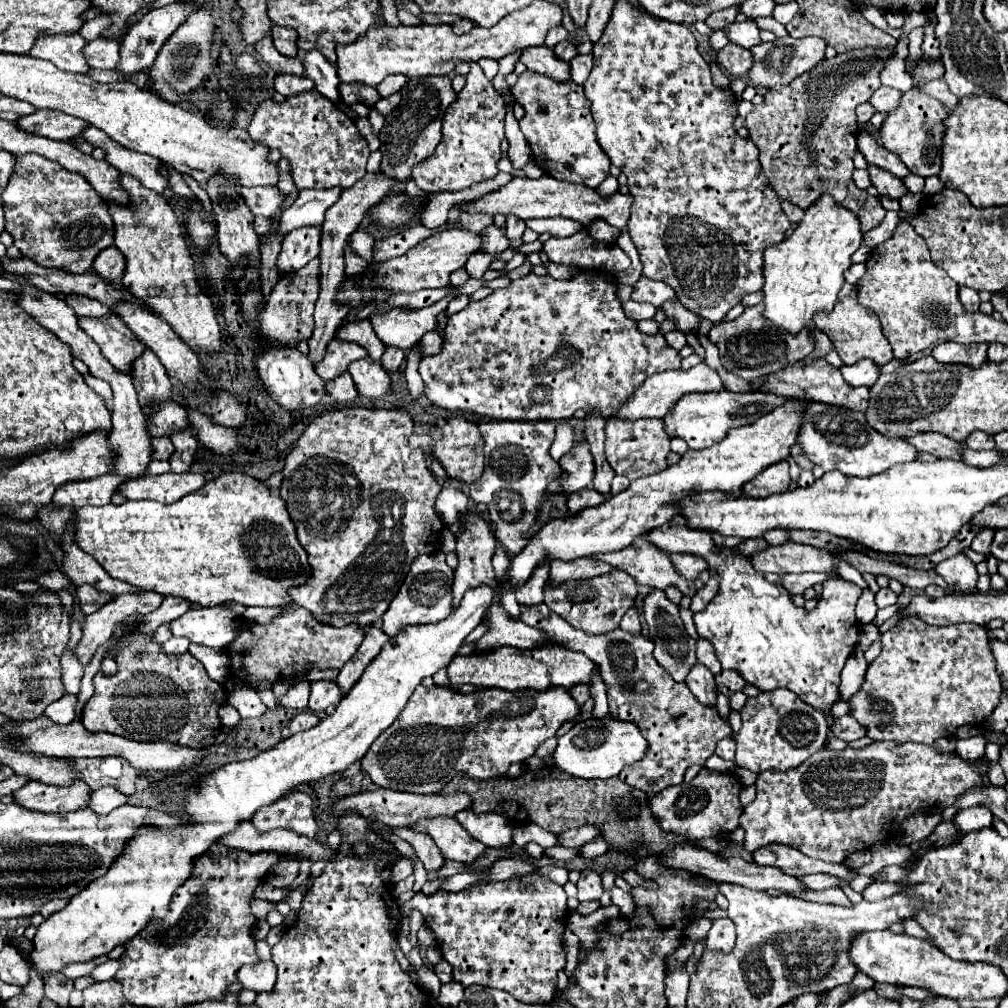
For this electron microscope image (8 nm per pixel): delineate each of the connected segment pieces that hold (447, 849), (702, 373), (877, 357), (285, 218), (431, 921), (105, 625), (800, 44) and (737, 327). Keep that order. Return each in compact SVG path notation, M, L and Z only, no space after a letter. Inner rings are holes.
M439 816L431 820L419 820L411 828L419 832L429 832L429 836L439 846L441 854L449 860L473 864L481 854L487 852L487 846L475 840L455 818Z
M705 362L689 368L689 370L669 370L669 372L661 372L657 376L649 376L649 380L645 380L645 384L641 384L633 396L629 396L629 400L621 406L621 410L615 414L619 418L629 418L629 420L637 420L637 418L665 418L667 412L673 410L673 404L677 404L677 400L681 400L681 396L685 394L693 394L693 392L719 392L725 390L723 380L719 378L719 374L709 368Z
M857 298L839 300L831 312L817 312L813 316L813 322L815 322L817 328L821 328L829 334L829 338L833 340L833 346L835 346L837 354L841 356L843 364L855 364L863 358L869 358L877 366L883 366L883 364L893 360L893 348L885 340L885 336L881 332L881 324L879 324L875 312L861 306L857 302Z
M341 188L327 190L301 190L293 206L285 208L279 218L277 230L271 230L269 236L285 238L291 230L303 226L321 226L323 216L331 204L335 204L341 196Z
M535 874L507 882L481 882L461 892L417 892L413 900L401 904L401 910L405 914L413 908L417 908L423 914L425 926L429 926L435 932L435 940L443 958L453 966L453 980L461 982L463 986L483 984L489 988L499 988L509 992L513 998L529 1004L553 1000L553 976L557 976L557 972L565 966L561 932L565 928L567 896L563 888L551 882L547 876Z
M145 592L139 594L121 594L115 596L109 604L103 604L97 612L85 616L83 622L83 638L77 646L77 656L83 662L83 666L91 660L95 648L103 642L107 642L113 634L113 628L123 622L129 614L149 614L163 602L163 596L157 592Z
M777 38L775 42L761 42L757 46L751 48L753 52L753 68L749 70L749 86L759 88L759 90L767 90L773 86L787 86L791 84L797 76L801 76L803 72L811 70L813 66L817 66L823 60L825 54L825 42L819 38Z
M761 304L745 308L745 312L739 318L715 324L709 332L709 340L719 348L719 358L725 370L745 380L779 372L785 364L789 364L789 360L801 360L813 350L807 328L801 330L797 336L791 336L789 332L777 328L775 324L769 324L769 320L761 316L761 312L763 312Z

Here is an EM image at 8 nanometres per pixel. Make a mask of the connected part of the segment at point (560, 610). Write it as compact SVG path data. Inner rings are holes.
M615 568L611 574L589 578L589 580L573 580L573 582L565 582L565 584L547 582L543 592L545 592L543 602L553 612L557 612L557 616L567 620L575 628L581 628L583 632L601 634L601 632L613 632L613 628L619 626L623 614L635 602L637 584L627 572Z

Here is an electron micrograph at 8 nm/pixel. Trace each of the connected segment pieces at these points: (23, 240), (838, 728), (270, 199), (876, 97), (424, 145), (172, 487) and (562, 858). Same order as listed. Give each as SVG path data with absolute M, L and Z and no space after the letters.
M19 154L17 156L17 164L15 164L15 172L3 192L3 208L5 208L5 230L13 236L13 244L21 250L21 254L25 258L31 258L33 262L37 262L39 266L45 266L45 268L65 268L65 272L75 272L75 274L83 274L91 268L95 256L107 248L107 246L113 246L113 236L115 236L115 228L113 228L113 218L109 214L109 204L103 202L103 198L97 196L97 192L91 188L91 184L81 176L81 174L75 174L75 172L69 172L65 170L61 164L57 162L51 162L39 154Z
M851 714L835 718L833 724L831 724L831 732L833 732L833 736L837 736L845 742L851 742L851 740L857 740L857 738L865 736L865 728L857 720L853 720Z
M253 186L247 188L245 202L255 216L273 216L281 210L285 194L277 186Z
M881 86L881 88L877 88L877 92L873 92L873 96L869 98L869 102L873 104L873 108L875 108L877 112L887 114L887 112L891 112L893 108L899 106L899 98L901 98L901 92L899 92L899 90Z
M423 76L421 80L409 80L401 88L401 104L393 110L393 118L385 118L381 130L381 170L401 182L411 176L411 168L431 156L441 142L441 124L447 108L457 100L449 76Z
M167 472L159 476L143 476L127 480L121 484L121 494L129 500L157 500L161 504L173 504L187 496L189 492L199 490L205 484L205 478L195 472Z
M559 846L559 848L553 848L553 850L545 850L543 854L553 858L553 860L559 860L559 862L569 862L569 860L573 860L577 856L579 850L580 847L565 848L565 846Z

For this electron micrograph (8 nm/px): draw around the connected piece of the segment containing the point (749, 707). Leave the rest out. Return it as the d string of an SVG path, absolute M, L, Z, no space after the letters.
M779 688L771 692L761 692L757 698L747 698L745 706L741 708L741 718L743 726L735 734L737 742L735 764L757 774L765 770L787 772L789 768L797 768L809 756L821 750L827 742L827 732L829 732L827 716L823 712L817 712L817 708L813 708L811 704L805 704L791 690Z

